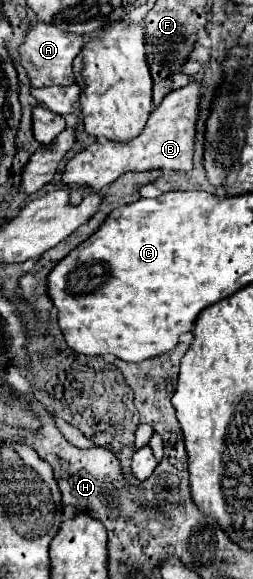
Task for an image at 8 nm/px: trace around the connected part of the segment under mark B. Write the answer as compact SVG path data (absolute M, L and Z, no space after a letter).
M187 84L179 90L169 92L159 106L153 108L147 124L139 136L125 144L113 144L109 140L95 142L75 154L63 168L61 184L69 188L69 202L79 204L83 190L91 188L101 192L105 186L115 182L125 172L147 172L147 170L175 170L187 172L193 168L193 140L195 140L195 118L199 106L199 84Z

